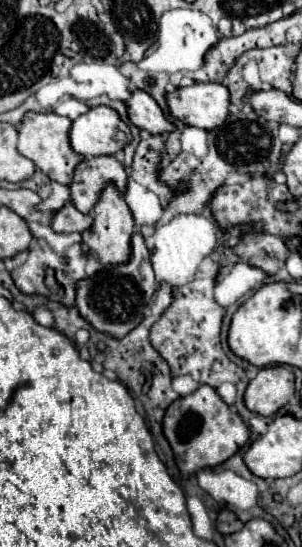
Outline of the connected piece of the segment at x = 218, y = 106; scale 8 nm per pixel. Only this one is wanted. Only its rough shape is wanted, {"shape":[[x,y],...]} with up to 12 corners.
{"shape":[[194,83],[166,95],[170,115],[216,129],[228,117],[220,83]]}

